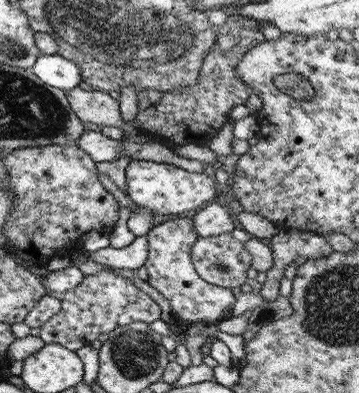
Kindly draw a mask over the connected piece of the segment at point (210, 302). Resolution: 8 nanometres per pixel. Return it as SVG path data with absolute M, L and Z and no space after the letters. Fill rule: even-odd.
M177 218L161 223L152 228L147 238L149 254L143 264L148 272L147 281L168 299L180 325L185 327L198 322L216 325L220 320L230 318L237 299L234 291L206 282L191 262L193 244L198 238L192 226L192 218Z

